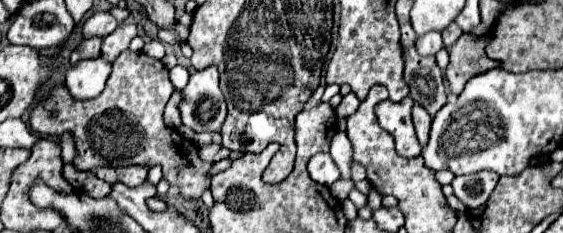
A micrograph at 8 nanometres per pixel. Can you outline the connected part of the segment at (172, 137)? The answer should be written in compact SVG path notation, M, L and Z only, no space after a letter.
M124 51L112 63L106 89L98 97L76 101L70 97L66 87L56 87L40 105L32 109L30 129L42 137L72 133L78 147L76 167L82 171L124 165L144 165L150 169L160 165L170 187L178 189L178 193L186 199L196 199L210 189L212 163L202 159L194 159L192 163L180 145L180 133L162 121L164 105L168 103L172 91L174 85L168 69L160 61L142 51Z

